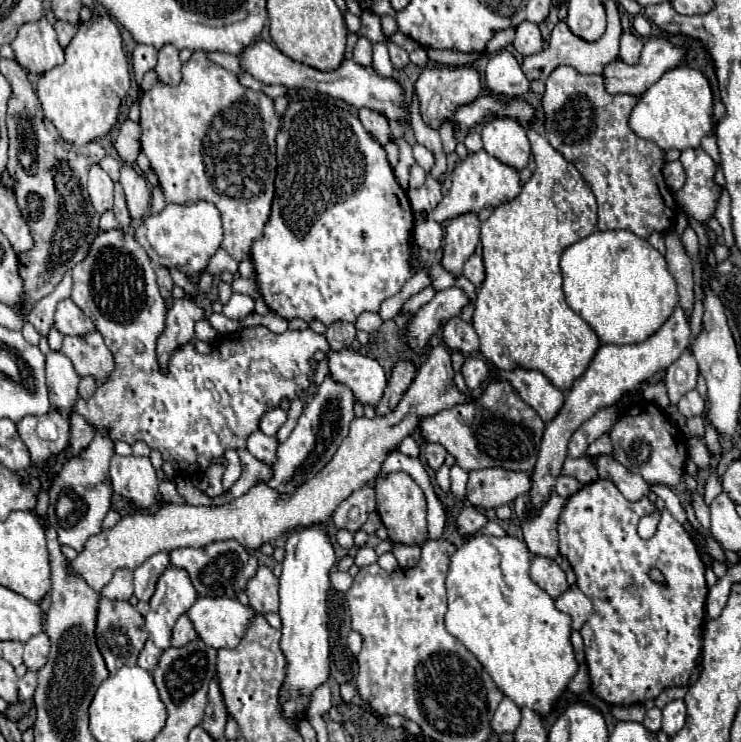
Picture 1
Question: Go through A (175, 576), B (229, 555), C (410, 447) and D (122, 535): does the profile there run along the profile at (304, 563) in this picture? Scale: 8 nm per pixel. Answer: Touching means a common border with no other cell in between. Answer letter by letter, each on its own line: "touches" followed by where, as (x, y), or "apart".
A: apart
B: apart
C: apart
D: touches (304, 527)

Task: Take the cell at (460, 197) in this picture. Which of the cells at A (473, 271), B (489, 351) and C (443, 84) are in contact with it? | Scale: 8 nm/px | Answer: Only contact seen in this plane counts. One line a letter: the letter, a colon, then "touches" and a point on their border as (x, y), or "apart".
A: apart
B: touches (508, 200)
C: apart

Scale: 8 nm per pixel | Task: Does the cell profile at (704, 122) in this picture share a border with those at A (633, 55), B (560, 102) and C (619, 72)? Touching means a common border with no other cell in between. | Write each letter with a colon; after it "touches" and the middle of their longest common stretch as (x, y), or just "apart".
A: apart
B: touches (637, 134)
C: touches (661, 77)

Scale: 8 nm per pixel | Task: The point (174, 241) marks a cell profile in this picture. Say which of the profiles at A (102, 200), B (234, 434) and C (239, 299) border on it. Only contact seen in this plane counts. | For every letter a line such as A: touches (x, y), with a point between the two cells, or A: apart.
A: apart
B: touches (144, 250)
C: apart

